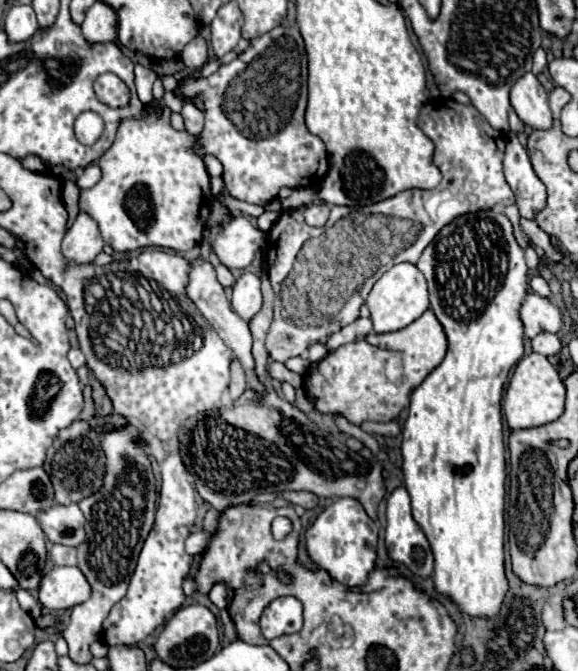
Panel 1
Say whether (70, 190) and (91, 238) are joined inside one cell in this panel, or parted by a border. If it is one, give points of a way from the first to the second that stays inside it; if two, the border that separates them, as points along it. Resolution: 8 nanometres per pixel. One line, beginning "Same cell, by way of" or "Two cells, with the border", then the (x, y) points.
Two cells, with the border (68, 226), (71, 226), (73, 224), (73, 221), (75, 221), (75, 219), (77, 218), (77, 215), (79, 214), (80, 210)

